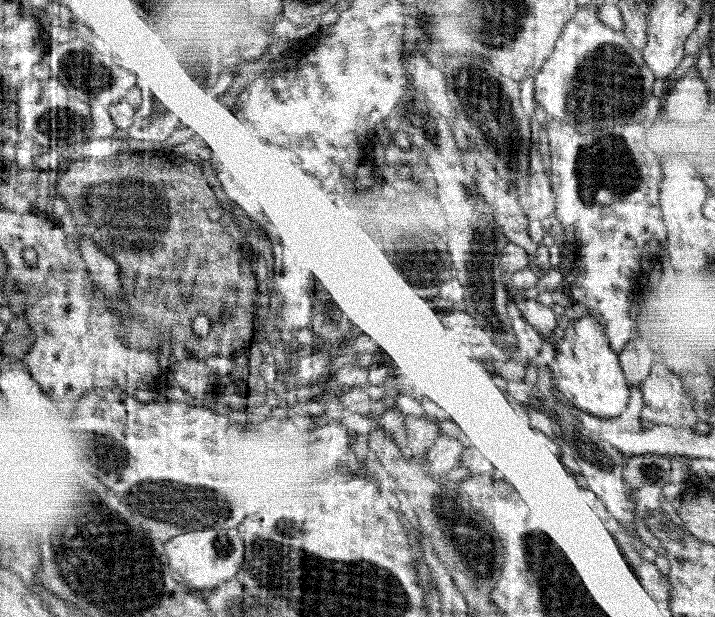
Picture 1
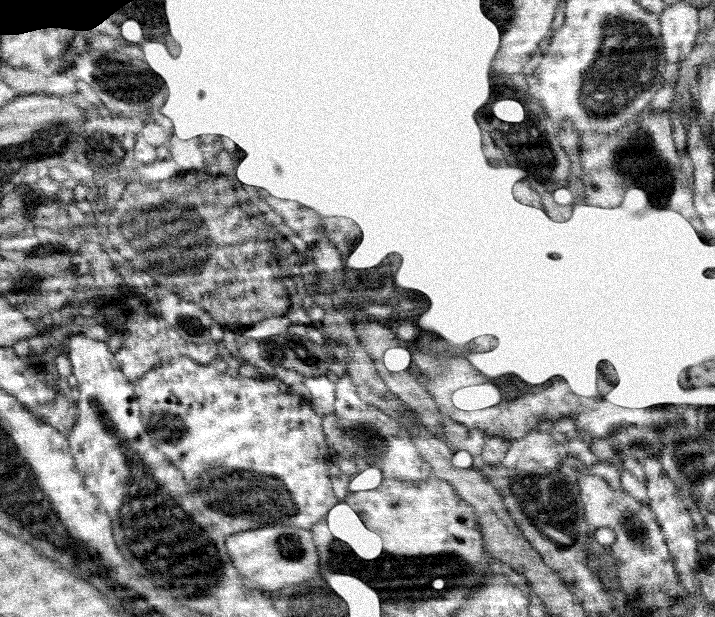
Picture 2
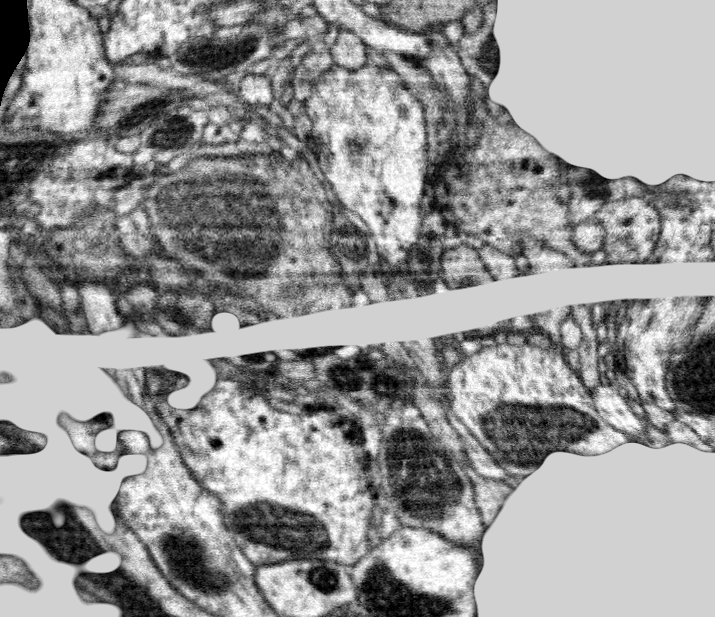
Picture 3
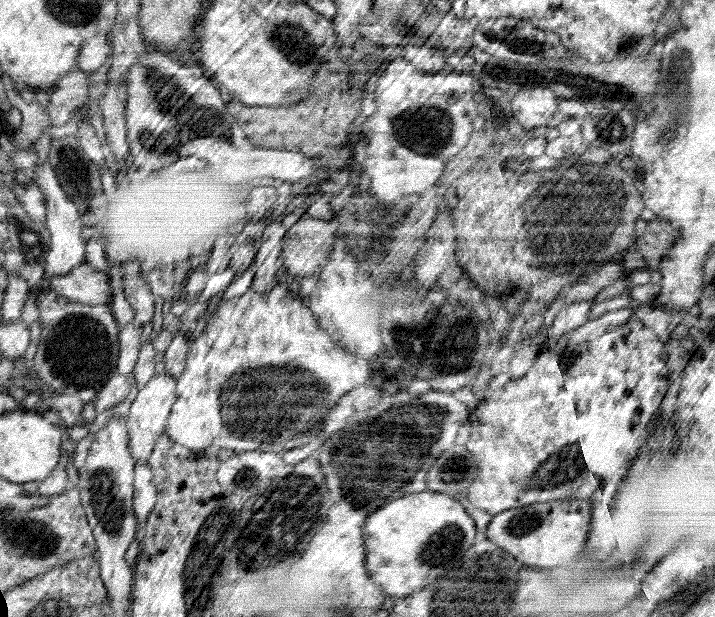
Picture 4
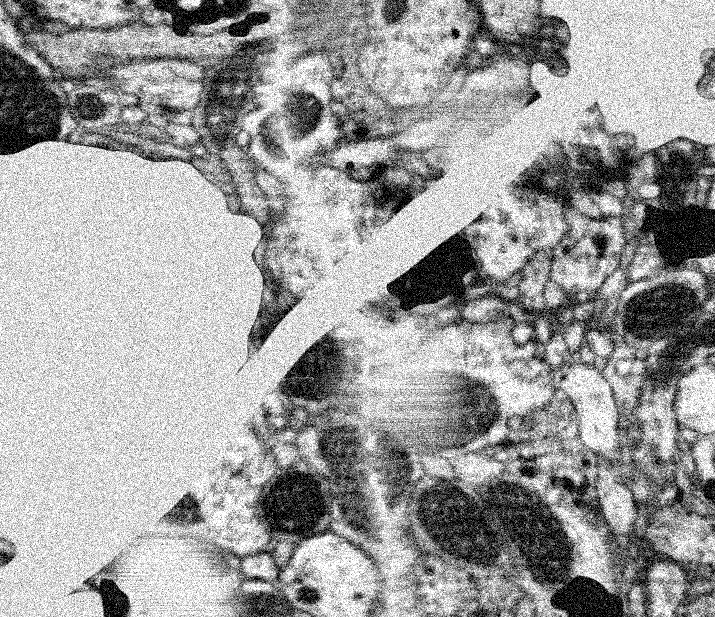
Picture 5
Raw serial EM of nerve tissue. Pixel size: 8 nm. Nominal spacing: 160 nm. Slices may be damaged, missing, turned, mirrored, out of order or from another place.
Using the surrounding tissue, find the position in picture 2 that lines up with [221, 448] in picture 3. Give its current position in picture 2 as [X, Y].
[178, 413]

